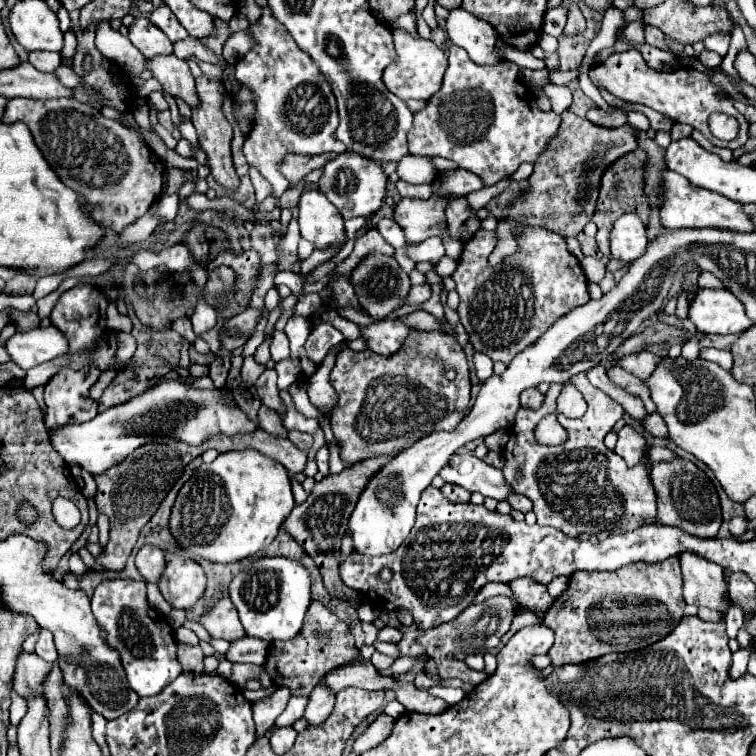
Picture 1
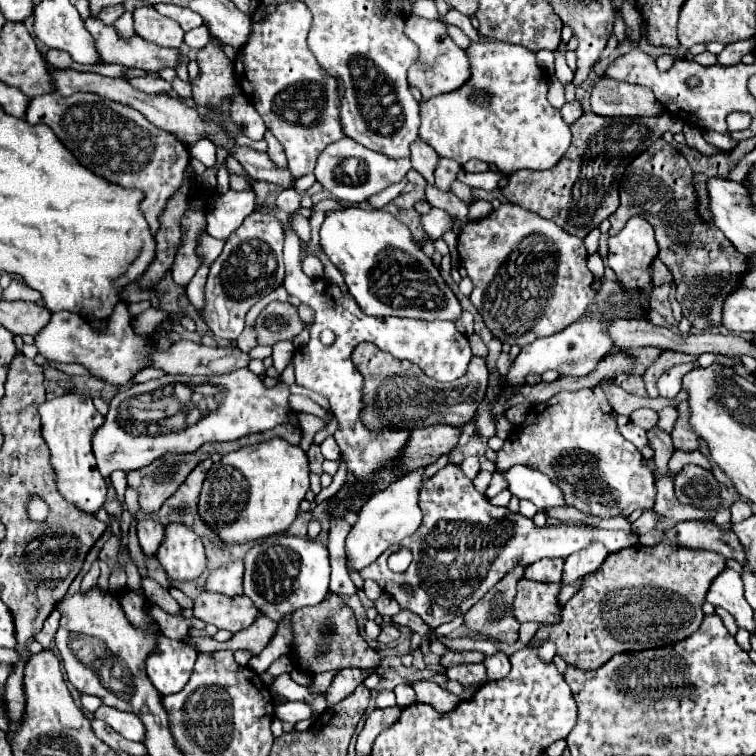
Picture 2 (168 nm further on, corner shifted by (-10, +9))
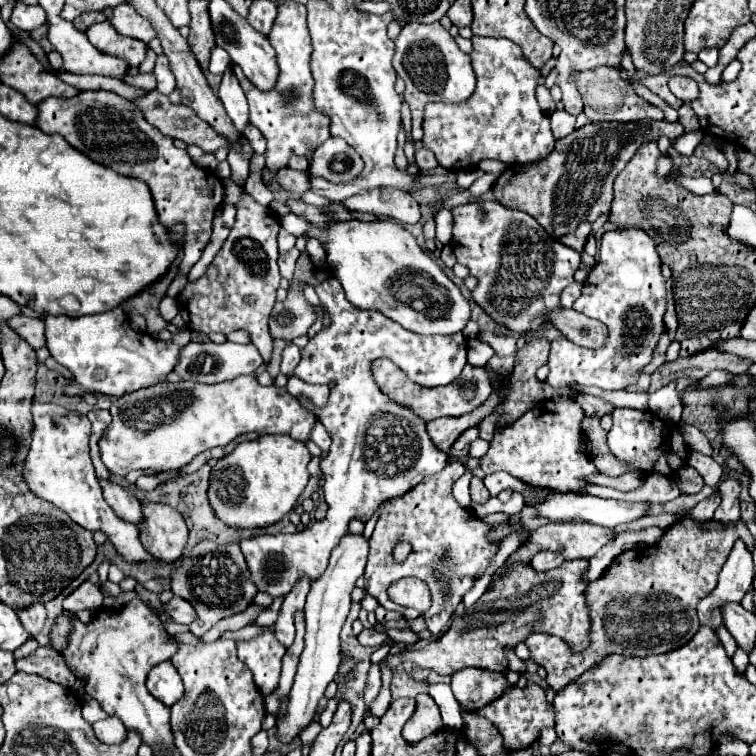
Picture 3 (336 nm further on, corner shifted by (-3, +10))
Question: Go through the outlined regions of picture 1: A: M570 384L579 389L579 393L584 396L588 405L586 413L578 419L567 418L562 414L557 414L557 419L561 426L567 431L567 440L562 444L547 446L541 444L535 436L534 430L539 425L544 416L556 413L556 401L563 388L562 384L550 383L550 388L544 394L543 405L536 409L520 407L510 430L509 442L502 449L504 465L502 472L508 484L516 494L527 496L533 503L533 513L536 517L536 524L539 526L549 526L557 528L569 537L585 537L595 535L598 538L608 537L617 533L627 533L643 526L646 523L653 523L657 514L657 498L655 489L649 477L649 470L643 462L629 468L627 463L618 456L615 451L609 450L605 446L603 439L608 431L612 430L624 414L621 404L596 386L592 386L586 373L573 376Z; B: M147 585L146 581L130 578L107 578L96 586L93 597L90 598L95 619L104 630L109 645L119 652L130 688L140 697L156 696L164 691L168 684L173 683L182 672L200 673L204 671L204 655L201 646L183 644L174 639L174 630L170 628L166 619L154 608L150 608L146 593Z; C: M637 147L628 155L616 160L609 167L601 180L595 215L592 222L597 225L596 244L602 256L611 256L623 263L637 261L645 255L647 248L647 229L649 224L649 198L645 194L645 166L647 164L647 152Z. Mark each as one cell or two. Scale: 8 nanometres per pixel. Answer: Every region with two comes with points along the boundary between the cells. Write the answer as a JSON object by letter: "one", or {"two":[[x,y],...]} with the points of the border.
{"A":"one","B":{"two":[[175,639],[176,660],[183,671]]},"C":{"two":[[646,226],[632,212],[622,215],[610,229],[610,248]]}}

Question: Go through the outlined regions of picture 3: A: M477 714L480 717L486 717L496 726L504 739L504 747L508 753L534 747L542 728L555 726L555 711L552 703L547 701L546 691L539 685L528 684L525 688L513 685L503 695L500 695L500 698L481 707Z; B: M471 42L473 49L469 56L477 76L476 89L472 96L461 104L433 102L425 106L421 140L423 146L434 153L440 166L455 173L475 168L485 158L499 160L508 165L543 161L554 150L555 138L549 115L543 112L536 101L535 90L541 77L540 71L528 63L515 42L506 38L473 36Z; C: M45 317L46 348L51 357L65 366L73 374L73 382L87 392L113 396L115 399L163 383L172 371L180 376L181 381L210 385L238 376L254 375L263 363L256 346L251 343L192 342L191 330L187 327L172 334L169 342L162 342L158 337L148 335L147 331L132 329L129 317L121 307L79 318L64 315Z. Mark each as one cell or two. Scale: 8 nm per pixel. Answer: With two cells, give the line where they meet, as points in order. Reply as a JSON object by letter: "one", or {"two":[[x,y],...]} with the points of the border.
{"A":"one","B":"one","C":{"two":[[190,340],[179,352],[178,360],[173,370]]}}

